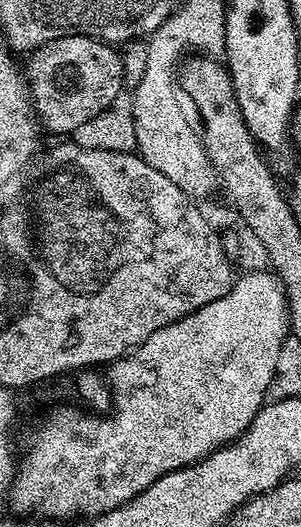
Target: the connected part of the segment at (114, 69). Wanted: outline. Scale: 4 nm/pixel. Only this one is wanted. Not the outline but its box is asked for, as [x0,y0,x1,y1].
[24,35,120,132]

